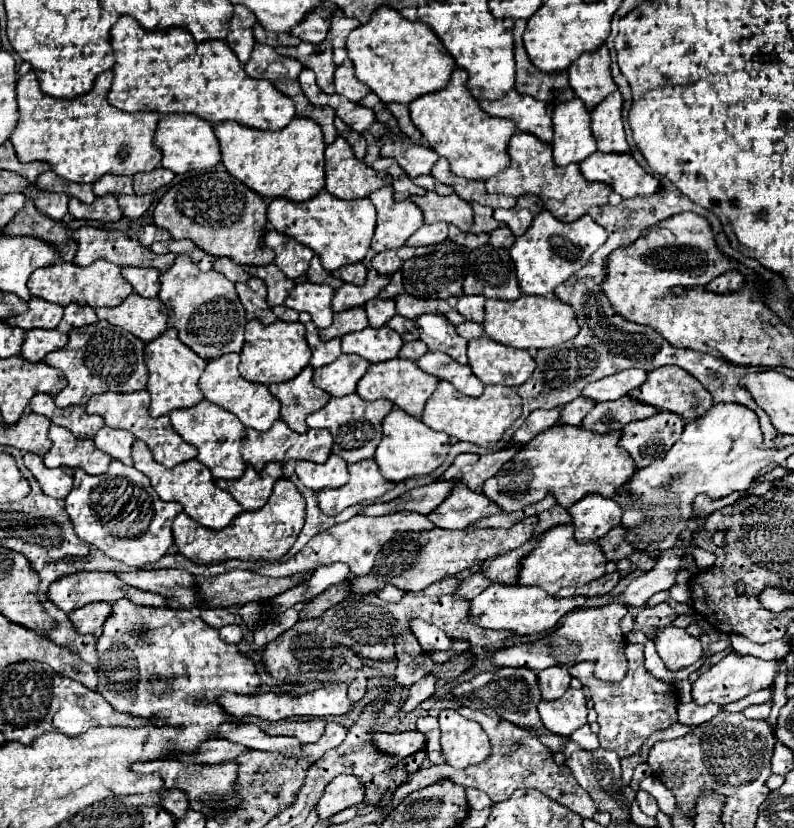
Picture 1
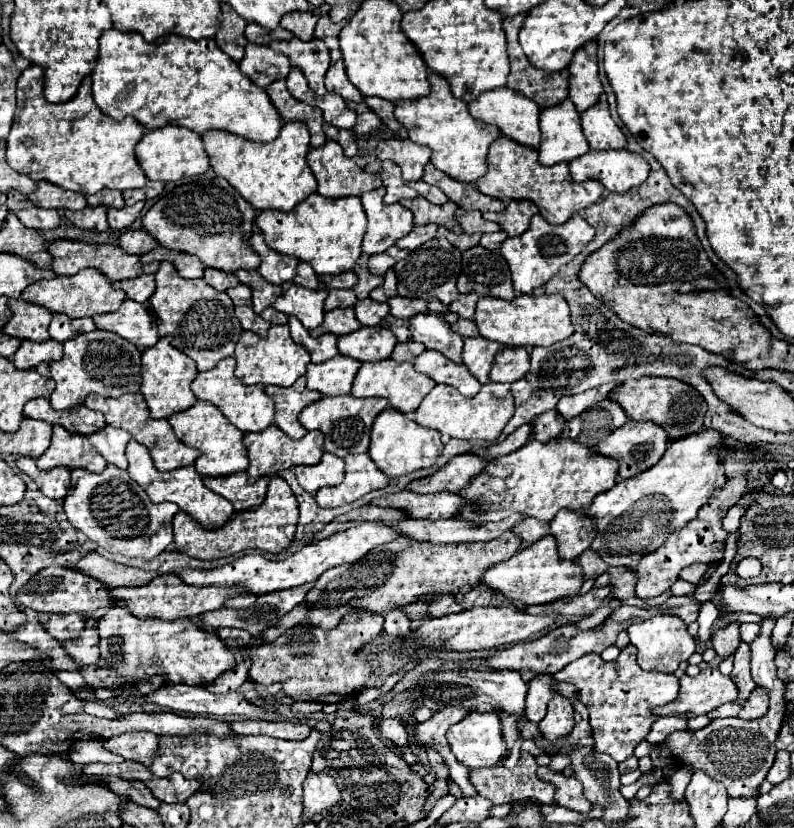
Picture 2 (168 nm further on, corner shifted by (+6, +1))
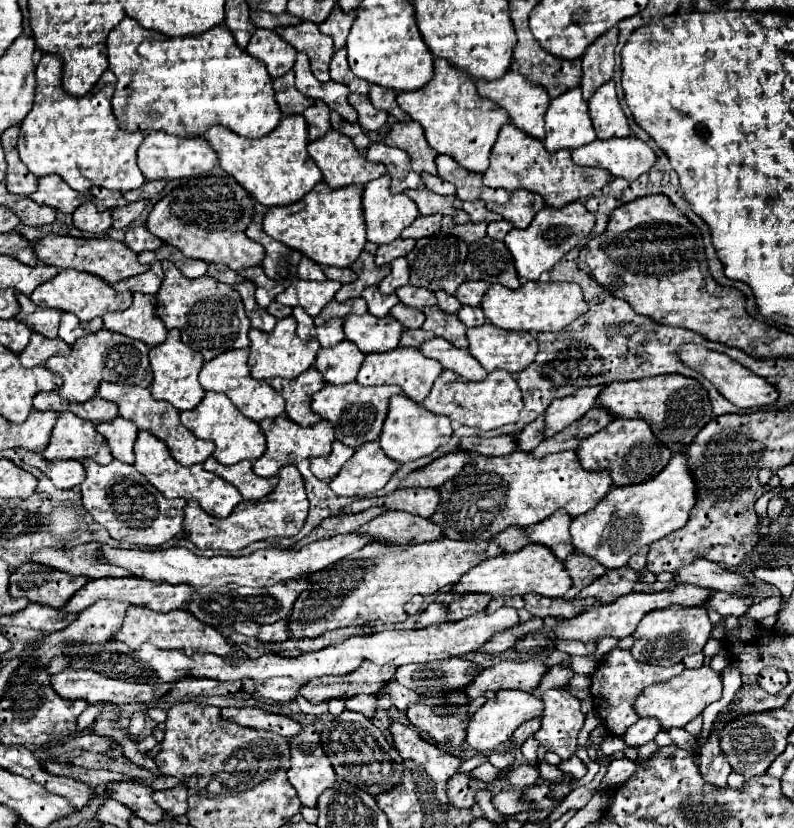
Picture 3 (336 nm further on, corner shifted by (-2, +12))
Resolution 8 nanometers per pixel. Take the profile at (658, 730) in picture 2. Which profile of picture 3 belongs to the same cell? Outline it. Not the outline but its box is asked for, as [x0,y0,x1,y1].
[623,718,661,746]

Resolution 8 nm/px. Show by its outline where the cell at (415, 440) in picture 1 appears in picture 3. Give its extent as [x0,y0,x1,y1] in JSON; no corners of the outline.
[379,394,453,464]

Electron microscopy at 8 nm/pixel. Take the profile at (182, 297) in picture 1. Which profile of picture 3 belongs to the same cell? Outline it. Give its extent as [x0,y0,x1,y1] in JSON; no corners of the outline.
[157,260,251,360]

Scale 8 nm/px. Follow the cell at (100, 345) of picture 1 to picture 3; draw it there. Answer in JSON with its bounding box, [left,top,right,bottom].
[45,328,153,402]

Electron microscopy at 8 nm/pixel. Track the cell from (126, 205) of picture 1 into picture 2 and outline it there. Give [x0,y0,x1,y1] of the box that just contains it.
[107,201,143,231]

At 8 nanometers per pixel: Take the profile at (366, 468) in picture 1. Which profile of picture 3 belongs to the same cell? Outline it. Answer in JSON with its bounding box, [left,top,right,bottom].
[329,442,399,496]

